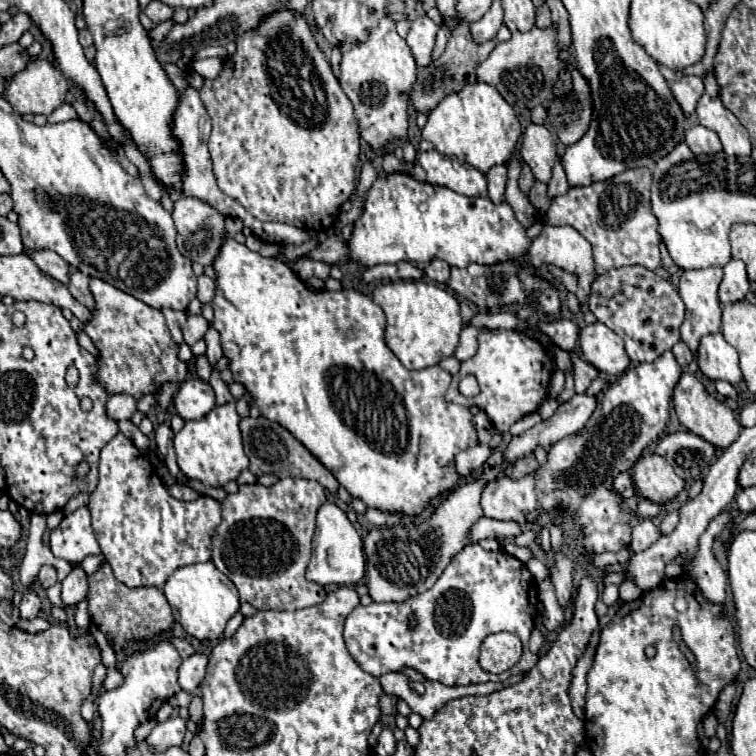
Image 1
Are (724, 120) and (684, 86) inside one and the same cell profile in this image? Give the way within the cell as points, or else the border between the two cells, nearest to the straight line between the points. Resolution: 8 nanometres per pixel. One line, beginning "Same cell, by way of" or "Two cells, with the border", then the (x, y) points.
Two cells, with the border (694, 117), (696, 114), (699, 99), (701, 99), (703, 93), (705, 92), (704, 83), (701, 79), (701, 76)

